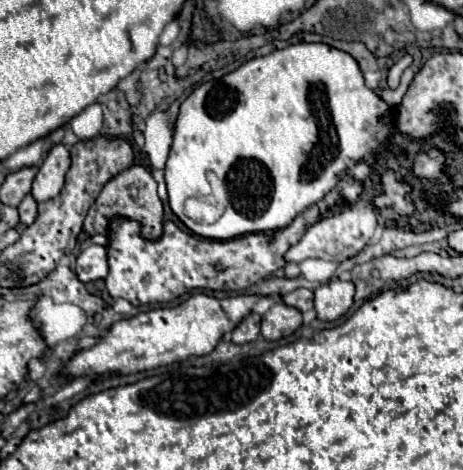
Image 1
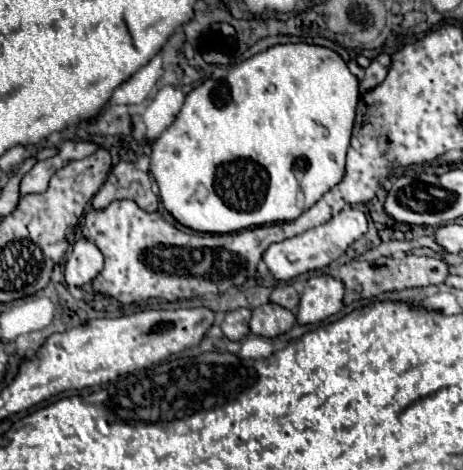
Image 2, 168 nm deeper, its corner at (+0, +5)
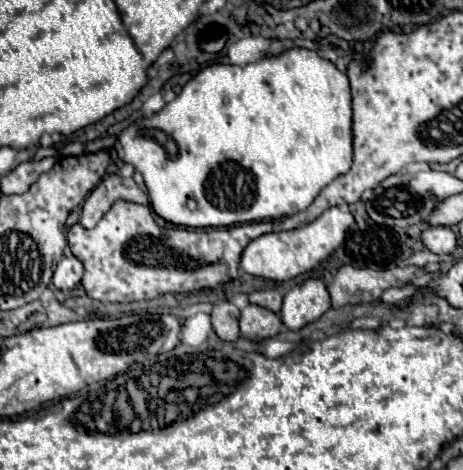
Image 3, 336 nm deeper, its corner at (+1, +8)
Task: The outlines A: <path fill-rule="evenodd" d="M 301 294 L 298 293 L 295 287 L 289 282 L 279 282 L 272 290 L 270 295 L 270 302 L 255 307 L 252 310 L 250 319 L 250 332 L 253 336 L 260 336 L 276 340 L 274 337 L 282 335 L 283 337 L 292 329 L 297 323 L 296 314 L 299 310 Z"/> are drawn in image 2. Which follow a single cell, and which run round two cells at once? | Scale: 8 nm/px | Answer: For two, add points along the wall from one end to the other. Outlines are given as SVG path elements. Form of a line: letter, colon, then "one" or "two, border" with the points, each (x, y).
A: two, border (270, 302), (273, 301), (285, 306), (295, 314)

